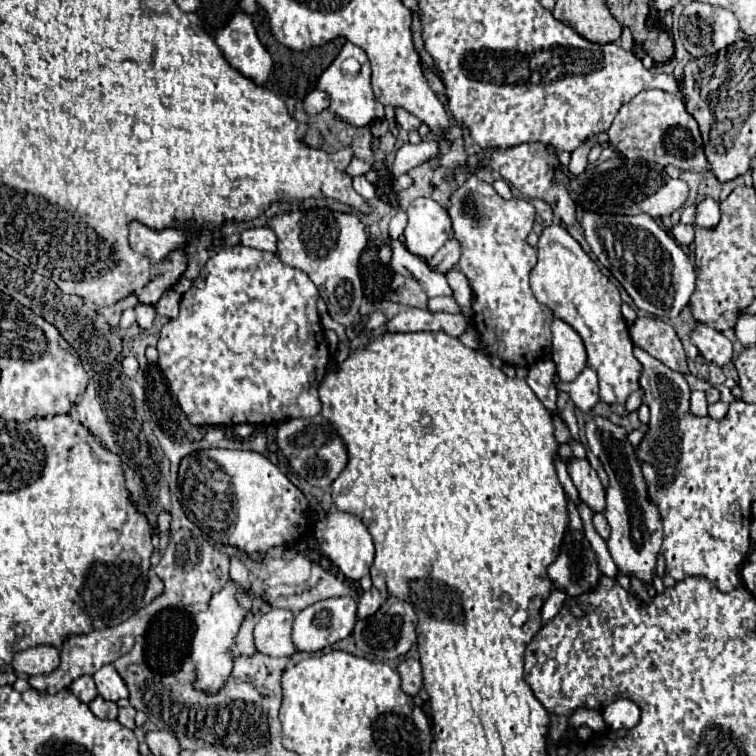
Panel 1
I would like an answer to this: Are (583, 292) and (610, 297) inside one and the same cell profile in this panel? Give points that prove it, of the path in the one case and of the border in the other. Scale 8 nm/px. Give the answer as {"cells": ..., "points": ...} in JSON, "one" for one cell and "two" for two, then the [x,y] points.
{"cells":"one","points":[[593,305]]}

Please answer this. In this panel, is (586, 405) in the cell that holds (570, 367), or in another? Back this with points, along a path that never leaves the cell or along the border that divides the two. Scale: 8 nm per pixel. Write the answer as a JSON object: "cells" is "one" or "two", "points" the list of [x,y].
{"cells":"two","points":[[558,382],[562,384],[572,382],[587,365]]}

